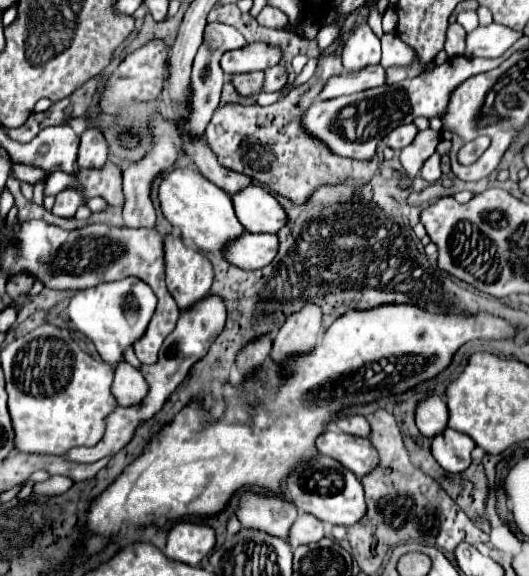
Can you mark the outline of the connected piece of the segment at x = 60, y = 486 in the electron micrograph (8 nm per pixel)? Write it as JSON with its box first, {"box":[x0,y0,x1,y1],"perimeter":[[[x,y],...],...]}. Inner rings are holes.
{"box":[34,476,74,494],"perimeter":[[[52,476],[46,482],[36,482],[34,494],[62,494],[66,492],[74,482],[68,476]]]}

